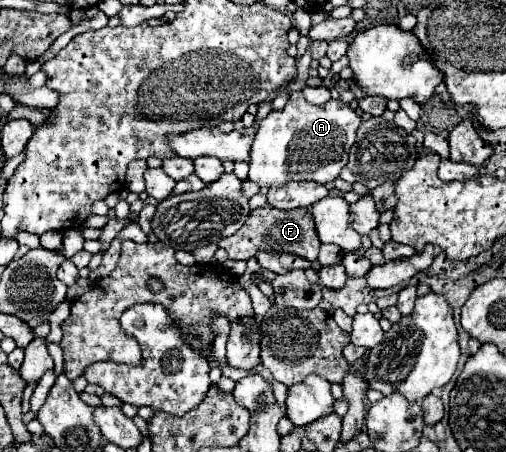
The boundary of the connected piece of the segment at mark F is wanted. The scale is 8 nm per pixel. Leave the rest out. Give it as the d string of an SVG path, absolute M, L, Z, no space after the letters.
M264 206L264 208L252 210L250 216L246 218L244 226L234 236L218 240L218 246L224 248L228 252L228 256L234 260L248 260L256 254L258 248L270 248L272 252L290 252L290 254L296 254L296 256L302 256L302 258L314 262L318 256L320 240L314 232L314 220L310 216L310 210L306 210L306 208L278 210L272 206Z

